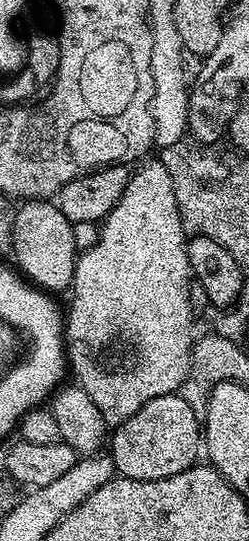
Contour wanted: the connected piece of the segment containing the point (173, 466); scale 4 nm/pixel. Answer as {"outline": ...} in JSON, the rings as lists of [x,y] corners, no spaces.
{"outline":[[[177,392],[151,398],[131,418],[116,425],[111,432],[111,457],[117,470],[129,468],[130,480],[162,480],[198,463],[197,452],[203,448],[203,424]]]}

